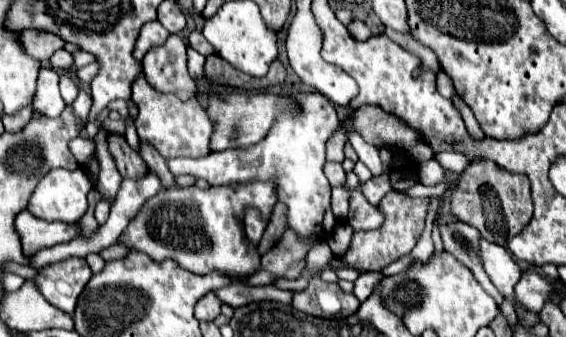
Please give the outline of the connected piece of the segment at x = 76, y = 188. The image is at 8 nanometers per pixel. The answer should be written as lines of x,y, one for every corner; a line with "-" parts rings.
53,169
37,183
27,209
47,221
79,221
87,211
89,191
91,181
81,169

